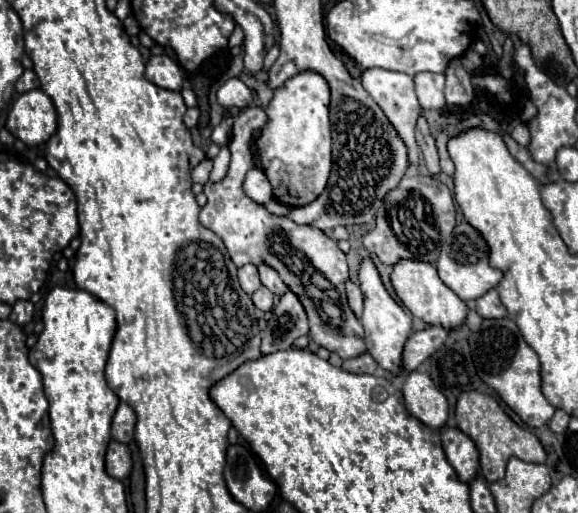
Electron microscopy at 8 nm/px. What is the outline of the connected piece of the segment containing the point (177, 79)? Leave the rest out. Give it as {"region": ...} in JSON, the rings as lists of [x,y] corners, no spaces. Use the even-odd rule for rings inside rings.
{"region":[[[155,55],[147,61],[147,69],[145,69],[145,77],[169,91],[181,91],[181,83],[183,83],[183,71],[181,67],[169,59],[167,55]]]}

